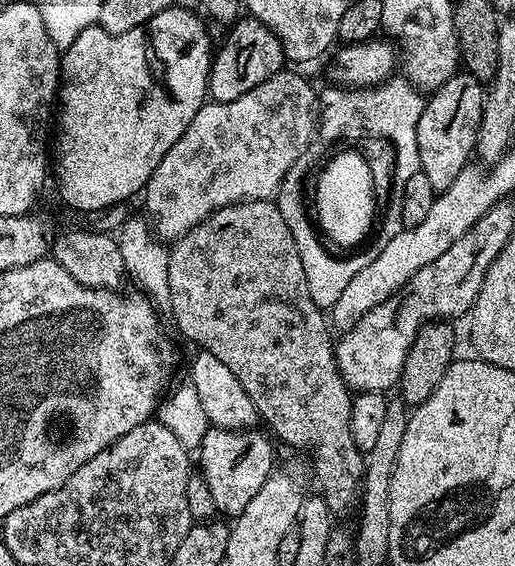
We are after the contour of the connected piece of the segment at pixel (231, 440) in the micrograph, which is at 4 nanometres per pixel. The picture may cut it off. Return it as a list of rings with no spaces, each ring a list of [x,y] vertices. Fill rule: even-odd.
[[[209,427],[206,438],[202,438],[202,446],[198,450],[200,456],[199,471],[210,485],[214,494],[217,513],[235,518],[242,510],[246,510],[250,498],[262,490],[262,482],[266,482],[274,471],[276,456],[272,453],[273,441],[263,431],[247,428],[215,428]]]

